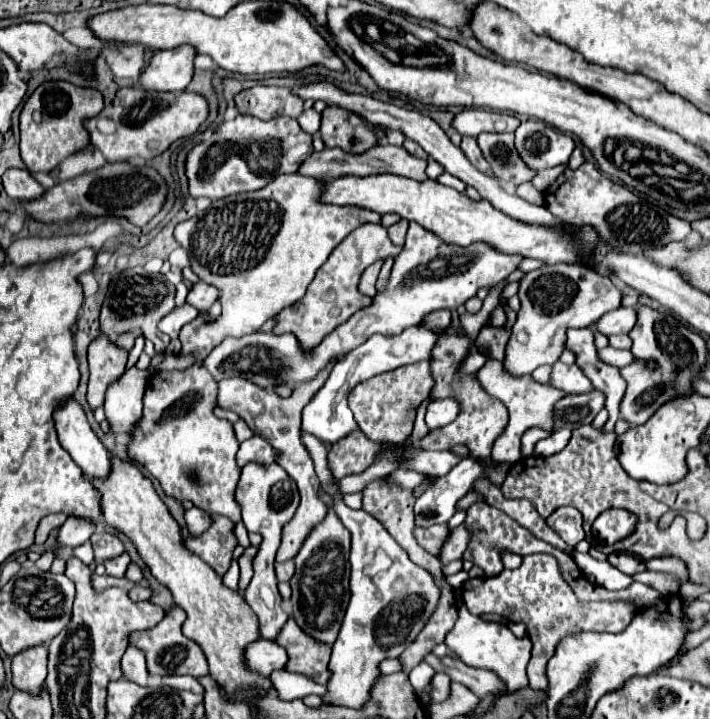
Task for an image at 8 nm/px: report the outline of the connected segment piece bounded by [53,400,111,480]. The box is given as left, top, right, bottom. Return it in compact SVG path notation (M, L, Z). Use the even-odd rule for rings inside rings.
M69 400L63 408L55 410L55 428L59 444L83 470L83 476L91 480L103 480L111 472L111 458L101 440L91 430L83 408Z

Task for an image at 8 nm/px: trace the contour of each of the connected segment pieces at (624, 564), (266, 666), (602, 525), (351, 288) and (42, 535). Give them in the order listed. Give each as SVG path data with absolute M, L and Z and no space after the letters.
M609 554L607 560L609 560L613 566L617 566L623 574L629 574L629 576L633 576L633 574L645 570L645 562L643 562L641 558L631 556L631 554Z
M265 638L251 642L243 656L247 670L257 672L261 676L269 676L273 670L281 670L287 662L285 650L277 642L267 642Z
M607 510L603 512L595 522L593 522L593 530L597 534L597 538L605 544L613 544L617 540L623 540L627 534L631 534L631 530L635 528L637 518L633 514L629 514L629 510Z
M363 224L359 228L355 228L327 258L327 262L317 270L317 276L313 278L313 282L307 288L305 298L299 304L293 304L289 308L285 308L281 314L275 316L277 326L275 326L275 334L283 334L283 332L291 332L297 336L299 344L305 350L311 350L313 346L317 346L335 326L339 326L341 322L345 322L353 312L357 312L359 308L367 306L371 302L369 296L363 296L357 290L357 280L361 276L361 272L371 266L375 260L381 260L385 256L397 256L399 254L399 246L393 246L387 230L381 224Z
M49 514L49 516L45 516L45 518L39 522L39 526L37 526L37 532L35 532L35 544L41 546L41 544L47 540L49 532L55 530L55 528L59 528L65 520L67 520L65 514Z

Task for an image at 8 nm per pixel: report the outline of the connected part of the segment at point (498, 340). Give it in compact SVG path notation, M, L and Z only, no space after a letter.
M503 304L505 312L507 312L507 328L505 330L497 330L493 326L483 326L479 336L477 336L477 350L479 352L485 352L489 358L495 358L495 360L503 360L503 354L505 354L505 344L509 340L509 330L515 322L515 312L511 312L505 304Z

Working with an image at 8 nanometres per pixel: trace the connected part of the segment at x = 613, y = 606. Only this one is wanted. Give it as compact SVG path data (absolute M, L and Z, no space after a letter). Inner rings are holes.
M529 554L515 570L503 570L489 578L469 578L463 584L463 600L471 614L493 612L509 622L523 622L533 642L533 656L527 666L529 686L533 690L545 690L543 672L555 646L561 638L579 632L621 632L635 616L635 606L629 602L579 602L575 592L561 578L557 560L549 554Z

